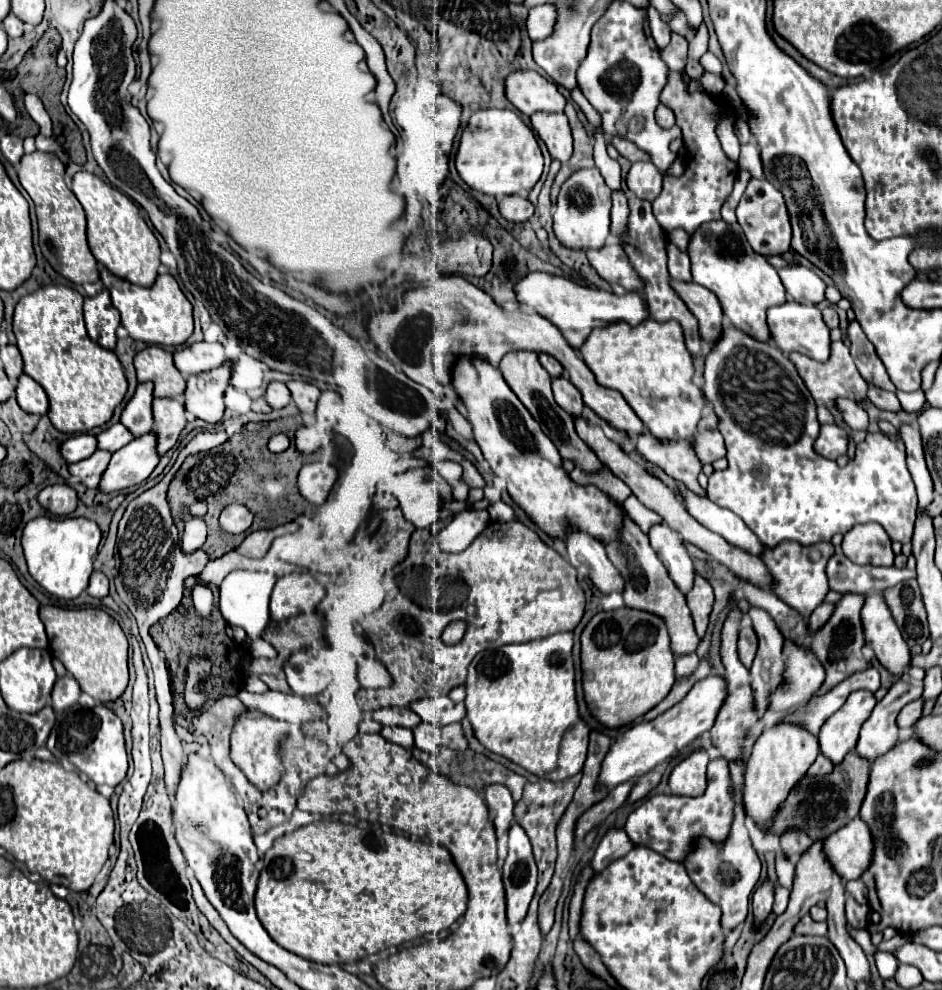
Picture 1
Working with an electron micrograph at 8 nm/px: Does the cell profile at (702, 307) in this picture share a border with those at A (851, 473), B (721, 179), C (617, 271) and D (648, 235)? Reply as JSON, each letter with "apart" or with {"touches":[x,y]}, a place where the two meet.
{"A":{"touches":[719,333]},"B":"apart","C":"apart","D":{"touches":[687,308]}}

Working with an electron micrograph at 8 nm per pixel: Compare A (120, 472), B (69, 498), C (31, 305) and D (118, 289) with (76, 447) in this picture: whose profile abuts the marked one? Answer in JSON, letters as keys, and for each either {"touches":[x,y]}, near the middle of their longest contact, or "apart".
{"A":"apart","B":"apart","C":{"touches":[78,432]},"D":"apart"}

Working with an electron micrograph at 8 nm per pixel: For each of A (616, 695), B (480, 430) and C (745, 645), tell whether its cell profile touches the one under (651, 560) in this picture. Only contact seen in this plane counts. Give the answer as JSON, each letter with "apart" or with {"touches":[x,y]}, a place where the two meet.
{"A":{"touches":[665,622]},"B":{"touches":[618,530]},"C":"apart"}

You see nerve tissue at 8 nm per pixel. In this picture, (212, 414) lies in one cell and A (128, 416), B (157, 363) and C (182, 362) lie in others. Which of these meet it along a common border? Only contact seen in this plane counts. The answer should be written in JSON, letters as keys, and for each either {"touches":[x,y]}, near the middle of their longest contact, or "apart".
{"A":"apart","B":{"touches":[185,387]},"C":{"touches":[206,370]}}

